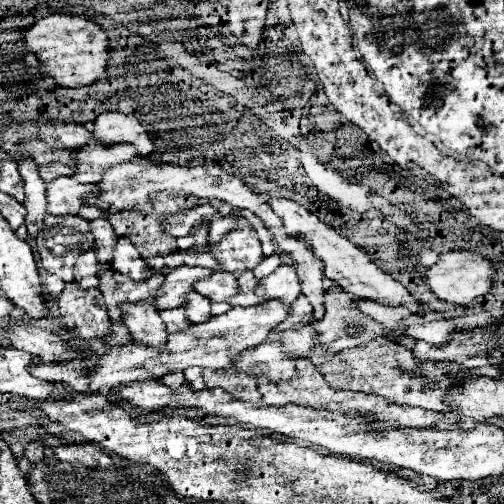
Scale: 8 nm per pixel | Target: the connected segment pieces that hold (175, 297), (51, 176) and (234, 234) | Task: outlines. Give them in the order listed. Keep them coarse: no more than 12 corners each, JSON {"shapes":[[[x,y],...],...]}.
{"shapes":[[[204,267],[170,271],[154,295],[158,311],[180,307],[184,293],[208,275]],[[54,161],[38,165],[42,181],[68,175],[72,167]],[[242,209],[236,229],[208,249],[224,271],[238,277],[264,259],[258,233]]]}

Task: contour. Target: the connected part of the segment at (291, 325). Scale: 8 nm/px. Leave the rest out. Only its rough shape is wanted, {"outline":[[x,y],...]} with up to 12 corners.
{"outline":[[300,295],[276,327],[302,329],[312,321],[312,305]]}

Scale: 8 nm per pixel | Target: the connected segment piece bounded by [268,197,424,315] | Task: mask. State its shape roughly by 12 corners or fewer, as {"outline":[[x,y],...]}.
{"outline":[[268,199],[324,263],[324,276],[380,305],[418,301],[306,207]]}

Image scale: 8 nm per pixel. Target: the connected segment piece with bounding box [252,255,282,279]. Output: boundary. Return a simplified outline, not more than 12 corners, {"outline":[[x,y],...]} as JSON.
{"outline":[[278,255],[266,257],[252,273],[256,279],[282,265]]}

